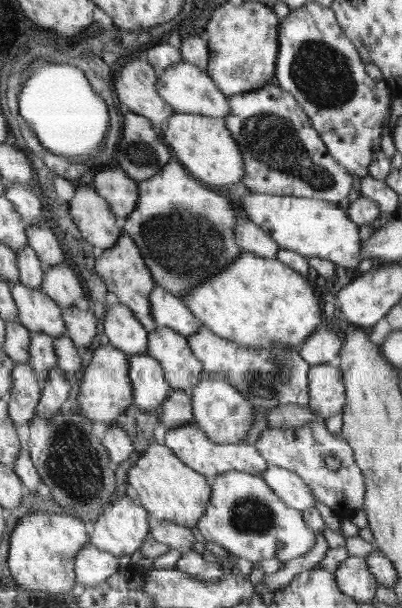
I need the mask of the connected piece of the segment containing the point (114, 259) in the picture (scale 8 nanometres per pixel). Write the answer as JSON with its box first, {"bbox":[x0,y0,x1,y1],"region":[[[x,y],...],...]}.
{"bbox":[95,231,159,332],"region":[[[123,231],[118,241],[97,257],[95,264],[98,274],[108,286],[108,290],[117,296],[119,302],[130,307],[136,318],[149,332],[159,329],[158,323],[154,321],[153,303],[150,302],[150,297],[153,296],[153,291],[157,288],[157,282],[145,262],[142,249],[138,247],[134,238]]]}

